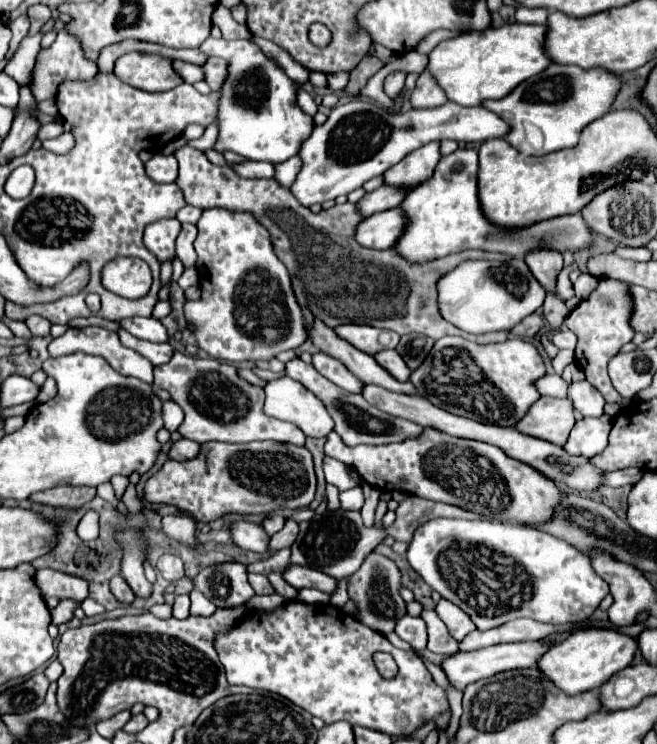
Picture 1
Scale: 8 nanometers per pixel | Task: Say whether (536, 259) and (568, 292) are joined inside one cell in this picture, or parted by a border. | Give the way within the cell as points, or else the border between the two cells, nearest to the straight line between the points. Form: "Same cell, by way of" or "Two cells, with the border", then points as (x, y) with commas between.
Two cells, with the border (555, 293), (557, 277), (559, 273), (562, 271), (563, 267), (565, 266)

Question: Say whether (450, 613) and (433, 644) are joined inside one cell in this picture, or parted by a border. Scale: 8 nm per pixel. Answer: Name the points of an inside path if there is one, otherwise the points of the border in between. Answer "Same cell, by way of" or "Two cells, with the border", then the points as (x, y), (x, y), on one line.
Two cells, with the border (435, 610), (442, 619), (442, 622), (448, 627), (450, 634), (459, 643)

